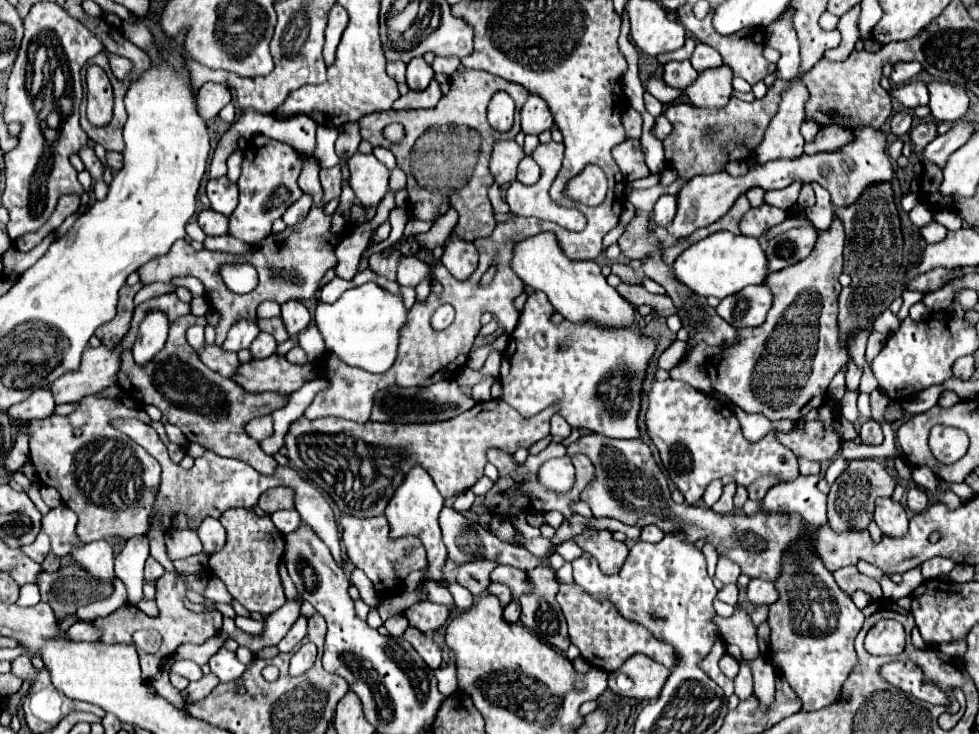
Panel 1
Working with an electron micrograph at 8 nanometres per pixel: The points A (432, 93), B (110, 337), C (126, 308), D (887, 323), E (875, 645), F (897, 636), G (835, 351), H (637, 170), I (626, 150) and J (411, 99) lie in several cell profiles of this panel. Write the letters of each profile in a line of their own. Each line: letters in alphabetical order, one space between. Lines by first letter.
A J
B C
D
E F
G
H I

